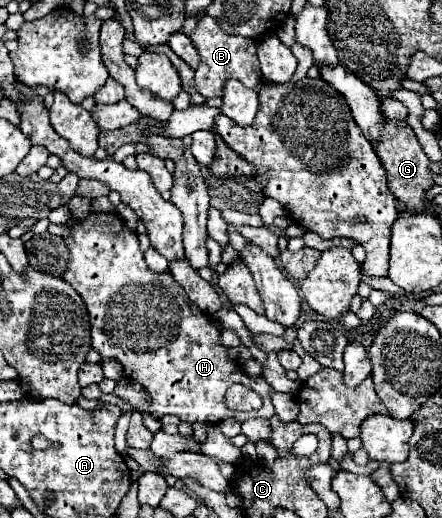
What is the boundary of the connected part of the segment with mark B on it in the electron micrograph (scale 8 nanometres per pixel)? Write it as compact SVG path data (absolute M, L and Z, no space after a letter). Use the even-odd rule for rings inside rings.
M203 16L197 22L197 28L189 34L189 38L193 40L199 56L201 56L201 64L199 70L195 74L195 88L201 96L205 98L217 98L223 92L225 80L229 78L237 78L239 82L243 82L245 86L253 88L261 82L261 72L259 72L259 60L257 60L257 52L255 52L255 42L243 36L229 36L221 30L221 26L217 24L215 18L211 16Z

